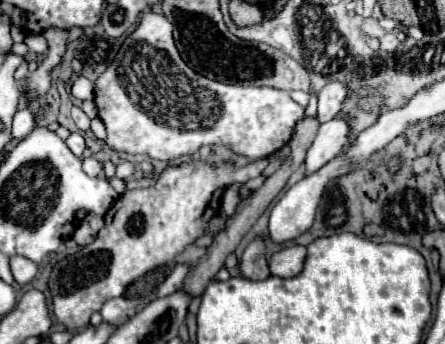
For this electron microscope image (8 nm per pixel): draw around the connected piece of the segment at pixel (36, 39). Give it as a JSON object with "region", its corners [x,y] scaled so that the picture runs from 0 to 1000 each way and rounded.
{"region":[[[58,105],[58,116],[54,116],[58,128],[63,128],[63,140],[72,145],[72,151],[81,151],[81,157],[90,157],[90,151],[103,151],[108,145],[108,122],[99,116],[99,105]]]}

